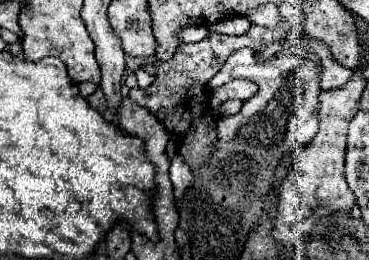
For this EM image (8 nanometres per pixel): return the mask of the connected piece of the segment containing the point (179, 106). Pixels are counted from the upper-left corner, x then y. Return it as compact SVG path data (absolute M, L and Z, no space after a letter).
M281 16L281 22L275 28L265 28L265 26L253 24L241 36L225 36L225 34L215 34L213 32L201 42L183 44L183 46L177 48L177 52L173 54L171 60L155 62L157 76L155 76L155 82L149 88L131 90L129 96L133 98L133 102L139 102L151 114L155 114L155 118L159 118L159 122L169 132L173 132L173 134L177 134L181 138L179 152L181 152L181 156L185 158L185 162L191 168L201 166L201 162L205 162L205 158L209 158L209 154L213 154L213 146L217 142L215 124L209 124L205 120L207 82L221 70L221 66L225 64L225 60L229 58L229 54L233 50L239 50L239 48L245 48L245 46L263 50L265 44L281 40L285 36L285 32L287 32L287 26L289 26L289 22Z

